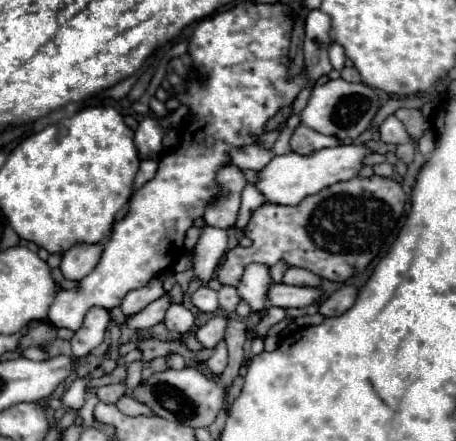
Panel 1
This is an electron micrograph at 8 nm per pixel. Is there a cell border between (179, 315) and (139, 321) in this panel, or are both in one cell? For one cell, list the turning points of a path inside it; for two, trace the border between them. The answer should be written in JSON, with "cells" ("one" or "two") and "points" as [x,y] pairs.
{"cells":"two","points":[[163,323],[163,320],[165,319],[165,314],[167,313],[169,306],[171,306],[172,304]]}

